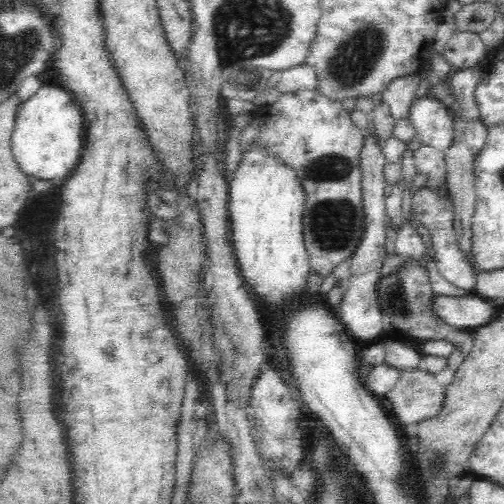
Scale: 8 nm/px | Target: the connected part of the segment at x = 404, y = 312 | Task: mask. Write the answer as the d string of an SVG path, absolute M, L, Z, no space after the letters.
M404 255L400 266L394 272L380 274L375 280L373 291L377 300L377 307L383 317L386 328L393 329L398 333L405 334L413 339L440 339L451 344L448 353L448 368L440 370L435 374L436 380L446 386L455 375L460 363L472 352L475 344L473 331L465 328L456 328L446 323L436 313L436 298L438 295L430 285L430 270L420 262L420 259Z

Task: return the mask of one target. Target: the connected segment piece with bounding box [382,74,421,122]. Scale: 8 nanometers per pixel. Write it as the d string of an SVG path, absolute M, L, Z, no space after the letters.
M418 74L408 75L405 78L394 80L388 88L384 89L383 102L387 105L390 116L396 122L410 117L411 100L420 84Z

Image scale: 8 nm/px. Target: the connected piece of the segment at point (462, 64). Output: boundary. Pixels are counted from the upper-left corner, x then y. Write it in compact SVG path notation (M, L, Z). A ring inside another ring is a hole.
M456 29L446 43L444 60L448 61L452 66L456 66L456 68L468 68L476 63L482 64L486 59L487 53L489 53L489 50L479 32Z

